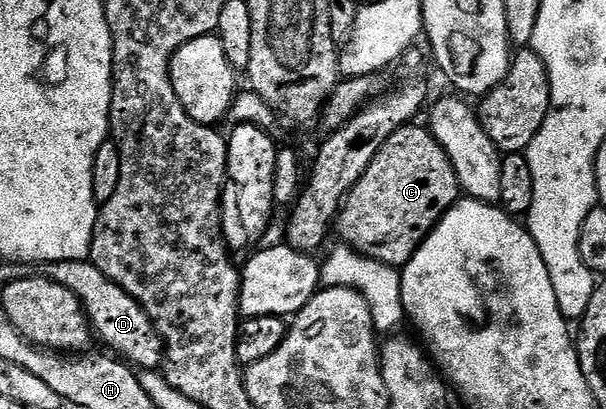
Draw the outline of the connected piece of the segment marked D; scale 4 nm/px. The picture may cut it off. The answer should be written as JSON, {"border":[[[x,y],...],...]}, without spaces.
{"border":[[[88,259],[64,260],[44,265],[43,275],[48,280],[67,286],[85,308],[90,329],[106,344],[110,353],[116,354],[124,363],[137,370],[158,371],[165,363],[165,340],[159,333],[147,310],[127,294],[111,278],[107,278]]]}

